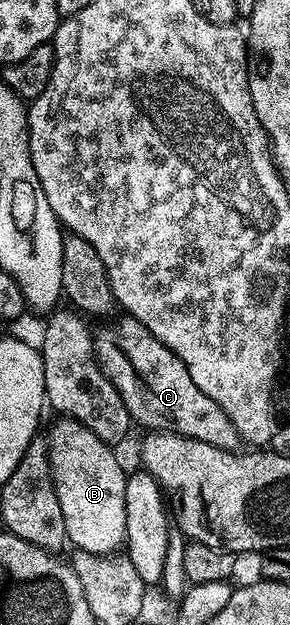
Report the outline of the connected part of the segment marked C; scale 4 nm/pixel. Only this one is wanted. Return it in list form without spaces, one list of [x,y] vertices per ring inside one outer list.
[[[124,316],[117,330],[108,330],[101,338],[99,335],[95,343],[100,366],[104,369],[105,376],[114,384],[114,388],[118,388],[133,423],[140,425],[141,422],[142,425],[148,426],[144,428],[154,432],[171,432],[184,438],[197,438],[223,450],[235,451],[236,445],[241,445],[241,436],[234,428],[230,416],[226,416],[220,405],[210,400],[210,396],[206,396],[206,392],[202,392],[202,388],[198,388],[198,384],[190,380],[186,364],[182,364],[182,360],[178,360],[178,356],[170,352],[170,348],[166,348],[166,344],[162,344],[162,340],[158,340],[158,336],[154,336],[154,332],[150,332],[150,328],[143,326],[138,319]]]

